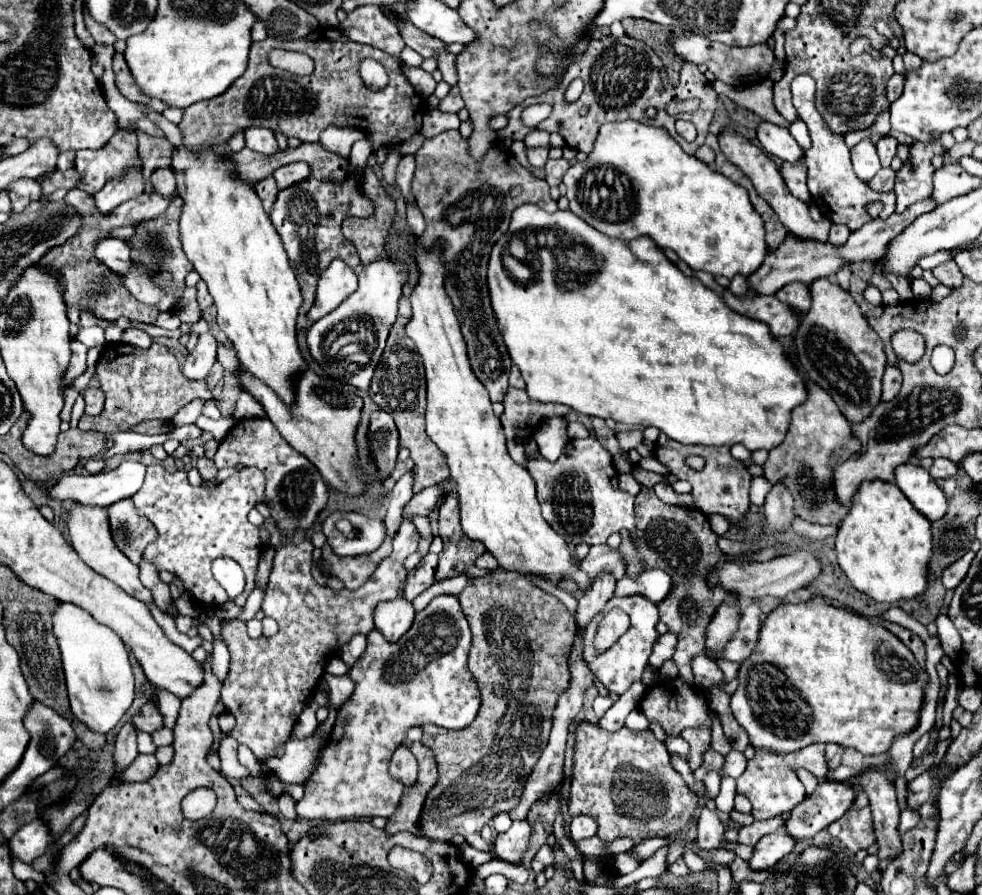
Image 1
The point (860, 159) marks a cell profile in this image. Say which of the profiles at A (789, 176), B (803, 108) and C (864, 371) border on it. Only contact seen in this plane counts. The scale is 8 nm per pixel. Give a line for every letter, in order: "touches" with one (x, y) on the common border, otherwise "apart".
A: apart
B: touches (853, 170)
C: apart

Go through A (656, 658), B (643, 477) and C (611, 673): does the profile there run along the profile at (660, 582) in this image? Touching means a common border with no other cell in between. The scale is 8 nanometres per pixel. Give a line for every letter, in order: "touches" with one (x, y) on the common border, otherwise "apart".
A: apart
B: apart
C: touches (638, 596)

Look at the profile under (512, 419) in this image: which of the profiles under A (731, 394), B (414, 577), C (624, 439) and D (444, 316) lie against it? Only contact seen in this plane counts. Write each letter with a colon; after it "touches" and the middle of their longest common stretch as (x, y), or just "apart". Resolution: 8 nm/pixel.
A: touches (548, 402)
B: apart
C: apart
D: touches (502, 428)

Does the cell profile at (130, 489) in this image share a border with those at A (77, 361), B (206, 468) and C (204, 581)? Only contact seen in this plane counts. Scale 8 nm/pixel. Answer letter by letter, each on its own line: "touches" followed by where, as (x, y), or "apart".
A: apart
B: apart
C: touches (141, 484)

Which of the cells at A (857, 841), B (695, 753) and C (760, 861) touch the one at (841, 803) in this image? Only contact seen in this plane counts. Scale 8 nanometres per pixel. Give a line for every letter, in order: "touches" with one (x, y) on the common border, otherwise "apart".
A: touches (838, 818)
B: apart
C: touches (788, 833)

